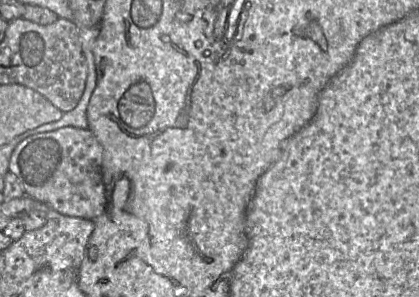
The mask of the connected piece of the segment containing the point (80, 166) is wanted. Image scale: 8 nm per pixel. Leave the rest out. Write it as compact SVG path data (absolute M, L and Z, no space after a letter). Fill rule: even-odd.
M67 126L21 141L12 153L9 171L18 177L25 196L65 216L93 220L106 205L102 158L102 147L90 129Z

